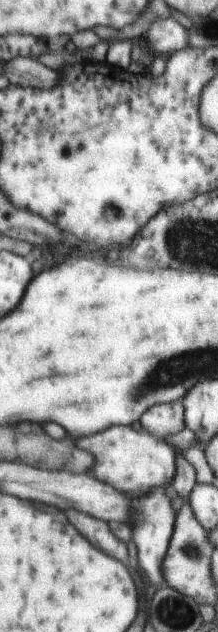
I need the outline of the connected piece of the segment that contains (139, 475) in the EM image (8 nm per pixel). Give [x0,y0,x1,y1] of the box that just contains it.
[73,426,179,497]

